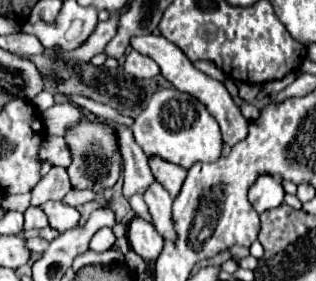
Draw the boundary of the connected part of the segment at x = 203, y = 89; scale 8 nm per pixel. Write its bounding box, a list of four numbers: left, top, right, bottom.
[130,34,248,146]

